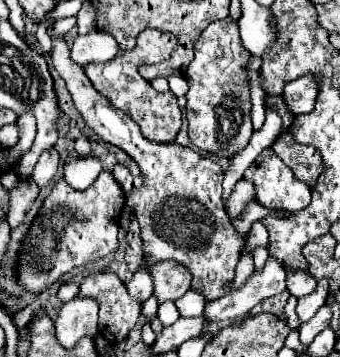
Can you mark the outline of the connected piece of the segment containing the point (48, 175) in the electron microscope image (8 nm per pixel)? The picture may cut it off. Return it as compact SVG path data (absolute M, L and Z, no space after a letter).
M47 150L39 156L37 164L35 164L35 170L33 170L33 180L39 188L45 188L53 182L55 174L57 174L57 166L59 166L59 154L57 150Z

